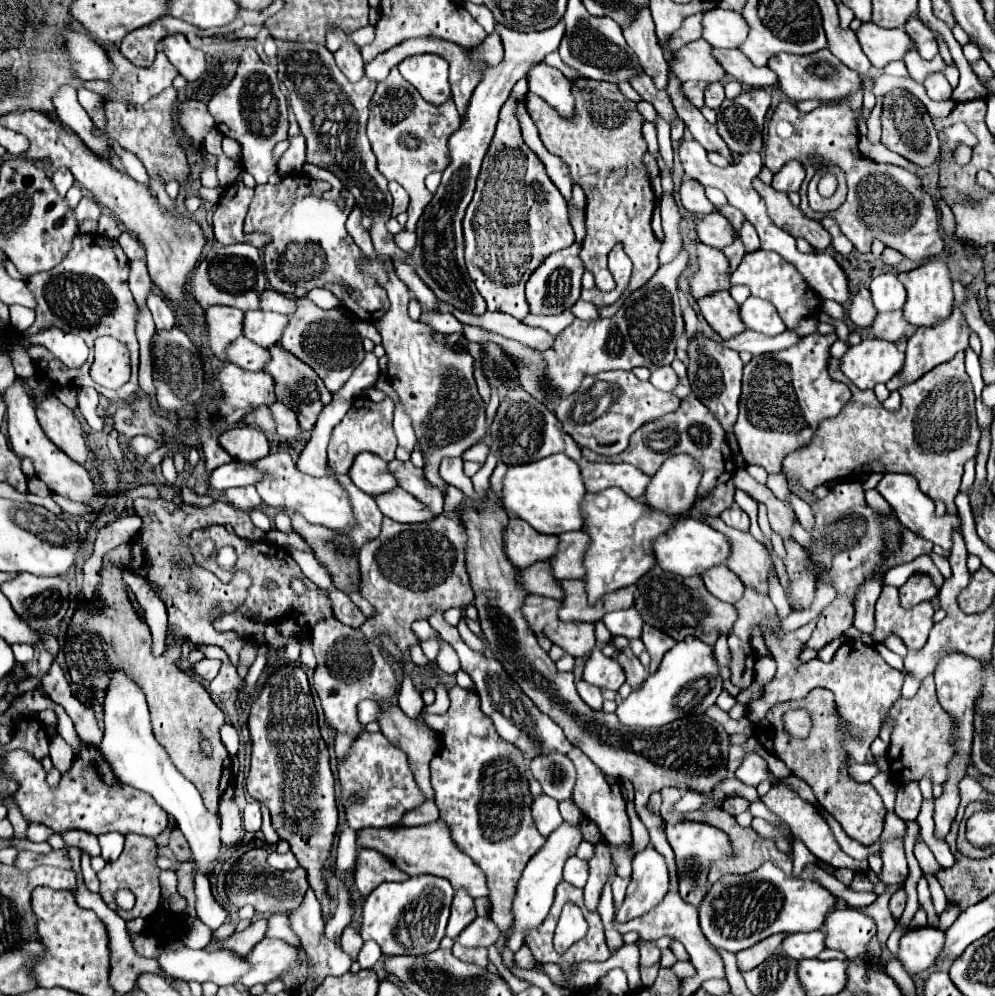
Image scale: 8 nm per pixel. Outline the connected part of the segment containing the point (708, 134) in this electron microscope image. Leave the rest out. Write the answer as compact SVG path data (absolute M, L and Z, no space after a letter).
M670 73L668 93L670 93L672 105L674 105L676 113L678 113L678 117L686 123L688 131L692 133L692 137L694 137L706 151L716 151L716 153L720 153L722 157L726 157L730 163L738 163L740 155L738 155L738 153L732 153L732 151L726 147L726 143L724 143L722 137L718 135L716 127L710 125L710 123L702 117L702 113L684 99L680 87L682 87L680 81Z

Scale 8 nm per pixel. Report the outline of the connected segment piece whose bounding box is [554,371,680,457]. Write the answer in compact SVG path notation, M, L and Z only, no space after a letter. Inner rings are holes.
M602 371L596 375L586 375L582 385L572 395L558 401L554 415L580 449L590 449L598 455L610 457L628 447L628 439L638 427L676 411L678 405L680 399L676 395L664 393L648 381L640 381L632 371ZM604 405L608 405L606 413L594 413Z

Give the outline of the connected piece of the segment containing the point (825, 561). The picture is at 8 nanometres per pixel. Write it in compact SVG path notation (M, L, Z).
M840 481L836 487L828 491L824 499L816 501L812 513L814 527L808 531L812 537L812 545L804 547L808 555L808 565L812 575L816 577L816 585L826 583L832 589L836 589L836 599L822 611L822 615L818 617L818 625L810 641L806 643L806 649L822 649L822 645L832 641L834 637L844 635L844 631L852 625L852 597L856 589L862 585L862 581L870 577L870 573L882 569L884 539L878 513L866 505L860 483L856 495L856 485L852 481Z

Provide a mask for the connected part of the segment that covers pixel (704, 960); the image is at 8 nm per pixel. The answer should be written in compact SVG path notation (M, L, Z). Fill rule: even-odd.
M668 893L662 901L662 905L658 905L656 909L652 909L650 913L642 915L640 919L632 919L624 925L624 931L636 931L640 935L640 939L644 941L654 941L661 937L672 937L678 939L686 951L690 953L690 961L692 963L674 963L672 971L684 979L684 977L692 977L692 971L696 967L698 977L700 979L710 979L710 977L718 977L718 979L726 979L724 973L724 961L720 957L720 953L708 943L708 939L702 935L700 925L698 925L698 909L694 909L694 905L686 905L686 901L682 901L682 897L678 893ZM694 965L694 967L692 967Z

